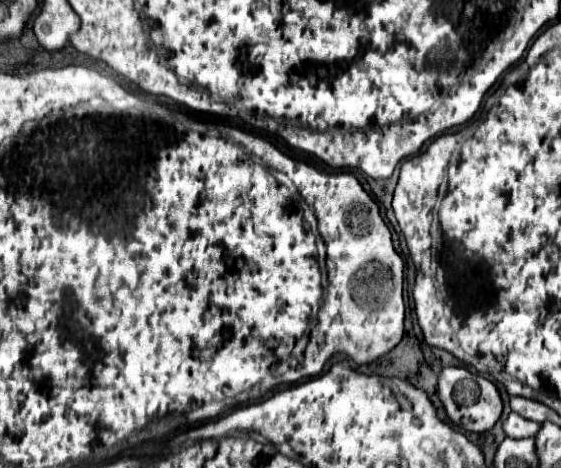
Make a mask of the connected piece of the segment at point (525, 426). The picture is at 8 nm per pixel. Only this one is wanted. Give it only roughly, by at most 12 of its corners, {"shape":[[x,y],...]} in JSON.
{"shape":[[514,412],[504,422],[510,438],[536,436],[542,424]]}

